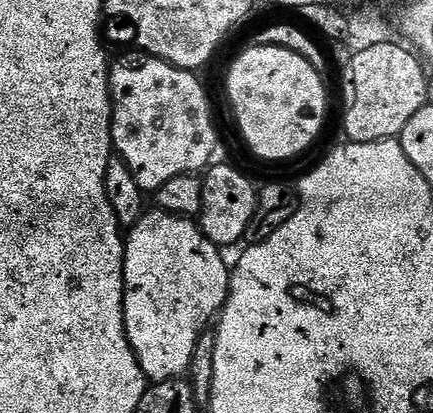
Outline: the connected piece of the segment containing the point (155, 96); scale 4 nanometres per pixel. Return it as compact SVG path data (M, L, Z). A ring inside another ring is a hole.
M135 55L139 57L123 57L120 61L110 62L107 74L109 75L109 87L111 88L111 143L114 152L128 165L130 171L137 181L137 185L145 193L154 193L170 179L185 173L198 174L206 170L214 160L215 144L219 137L215 134L215 121L211 118L211 101L207 98L207 89L198 81L196 74L190 69L179 69L175 65L163 61L160 57L148 57L146 55Z

